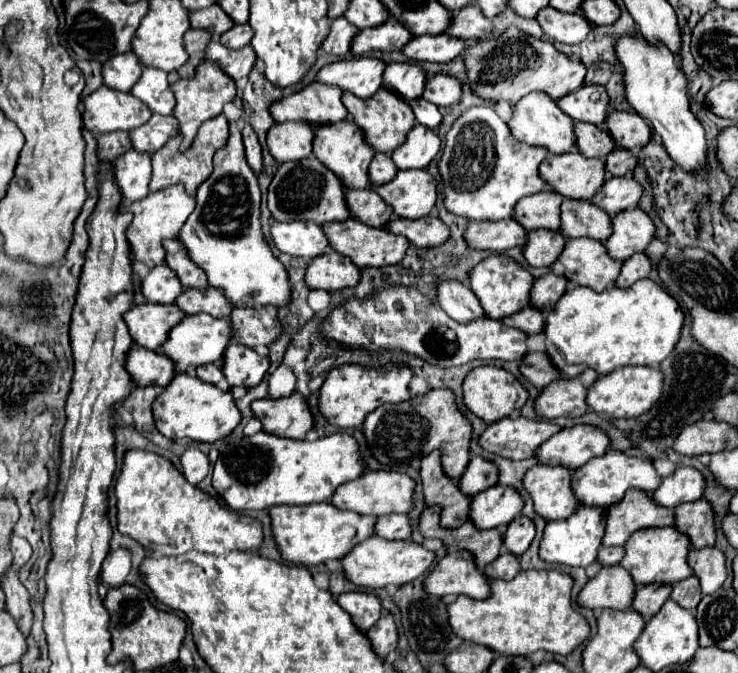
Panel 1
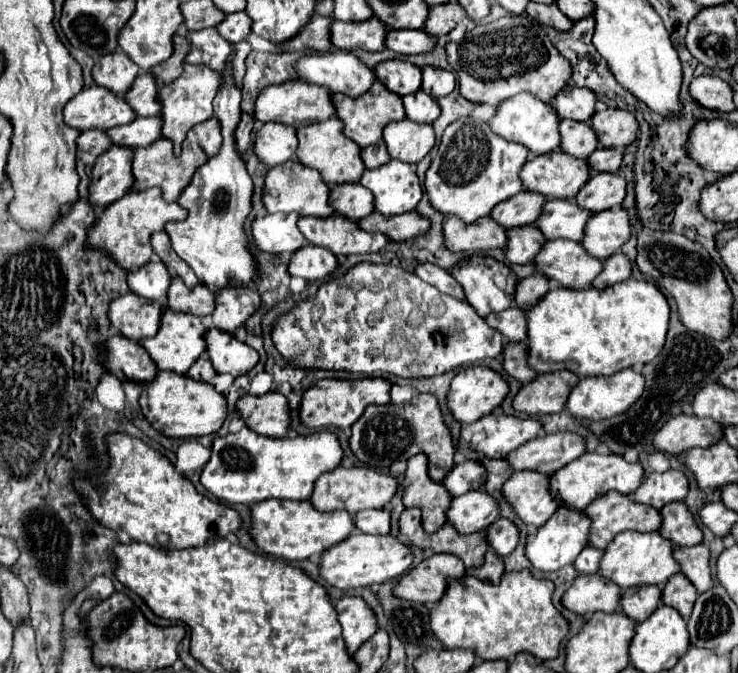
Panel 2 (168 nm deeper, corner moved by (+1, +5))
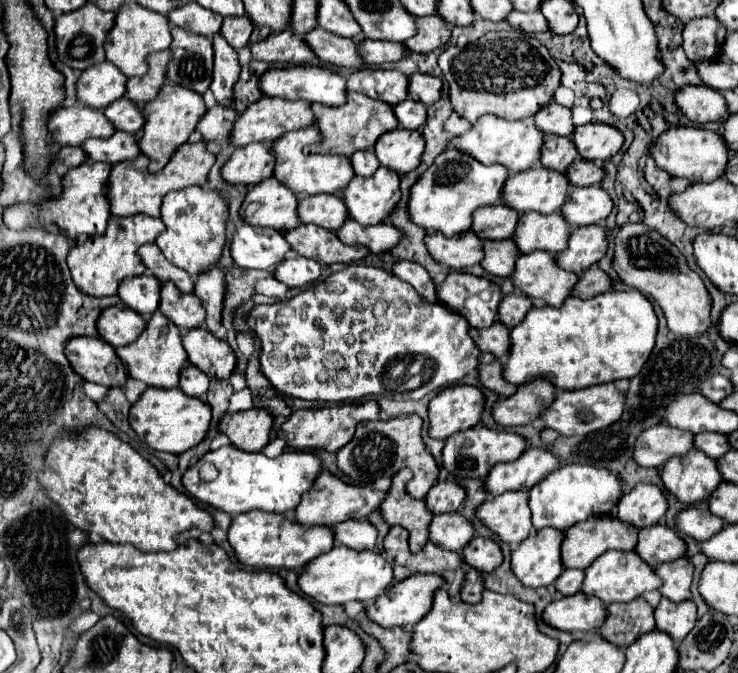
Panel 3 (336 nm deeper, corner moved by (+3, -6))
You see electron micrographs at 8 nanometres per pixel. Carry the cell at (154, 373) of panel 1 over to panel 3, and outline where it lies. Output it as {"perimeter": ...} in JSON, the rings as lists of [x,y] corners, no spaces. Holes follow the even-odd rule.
{"perimeter":[[[69,338],[65,344],[65,356],[83,380],[103,384],[107,388],[123,386],[127,380],[125,366],[121,366],[113,346],[101,338]]]}

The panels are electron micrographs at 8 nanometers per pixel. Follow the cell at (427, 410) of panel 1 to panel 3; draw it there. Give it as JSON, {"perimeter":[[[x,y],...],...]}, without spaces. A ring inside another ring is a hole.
{"perimeter":[[[417,414],[389,418],[387,422],[361,422],[355,430],[353,440],[337,452],[337,468],[357,484],[371,484],[379,476],[393,476],[401,468],[409,468],[413,478],[407,482],[405,490],[409,496],[421,500],[439,476],[437,462],[421,440],[421,426],[423,420]]]}

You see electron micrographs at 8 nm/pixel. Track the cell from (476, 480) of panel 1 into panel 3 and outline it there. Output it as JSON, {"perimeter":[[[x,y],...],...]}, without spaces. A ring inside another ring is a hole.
{"perimeter":[[[437,482],[425,496],[425,504],[431,514],[457,512],[463,500],[465,500],[465,490],[455,482]]]}

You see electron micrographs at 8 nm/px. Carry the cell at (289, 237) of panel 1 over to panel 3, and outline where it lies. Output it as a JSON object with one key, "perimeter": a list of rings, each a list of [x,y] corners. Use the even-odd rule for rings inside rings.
{"perimeter":[[[239,224],[231,240],[231,256],[241,268],[271,270],[291,252],[283,234],[275,228]]]}

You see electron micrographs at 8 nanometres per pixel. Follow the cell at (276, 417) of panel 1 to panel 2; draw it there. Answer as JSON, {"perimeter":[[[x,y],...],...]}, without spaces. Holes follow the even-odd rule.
{"perimeter":[[[277,391],[261,397],[245,395],[237,401],[237,411],[245,423],[265,437],[285,437],[291,429],[291,409],[287,397]]]}

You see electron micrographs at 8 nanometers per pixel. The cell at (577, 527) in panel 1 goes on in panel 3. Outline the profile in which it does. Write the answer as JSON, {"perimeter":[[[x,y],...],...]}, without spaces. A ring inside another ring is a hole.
{"perimeter":[[[545,528],[545,532],[527,536],[511,552],[511,570],[523,586],[549,586],[565,570],[561,564],[561,538],[563,532]]]}

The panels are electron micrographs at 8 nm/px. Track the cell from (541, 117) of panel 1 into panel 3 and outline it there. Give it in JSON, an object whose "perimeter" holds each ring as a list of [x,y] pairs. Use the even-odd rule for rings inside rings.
{"perimeter":[[[481,116],[469,132],[453,138],[451,144],[461,154],[469,154],[485,166],[501,164],[509,170],[509,174],[517,174],[525,168],[531,168],[537,162],[537,152],[541,152],[541,132],[537,132],[533,124],[525,124],[521,120],[507,122],[497,120],[497,116]]]}

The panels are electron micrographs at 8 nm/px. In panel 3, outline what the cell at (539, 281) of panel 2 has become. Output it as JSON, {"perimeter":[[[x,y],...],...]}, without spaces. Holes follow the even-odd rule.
{"perimeter":[[[521,292],[507,294],[499,304],[499,320],[507,328],[513,328],[525,318],[529,308],[531,308],[531,300],[527,296],[521,296]]]}

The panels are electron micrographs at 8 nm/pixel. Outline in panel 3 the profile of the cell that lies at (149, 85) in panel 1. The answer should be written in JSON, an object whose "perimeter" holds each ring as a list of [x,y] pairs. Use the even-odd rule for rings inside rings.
{"perimeter":[[[119,98],[113,104],[109,104],[103,110],[103,114],[117,130],[123,130],[129,134],[137,134],[141,130],[141,124],[145,124],[145,120],[141,120],[141,110],[127,98]]]}

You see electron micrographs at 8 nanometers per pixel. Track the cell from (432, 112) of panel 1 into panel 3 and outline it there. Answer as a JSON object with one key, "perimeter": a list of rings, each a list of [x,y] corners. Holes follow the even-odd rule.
{"perimeter":[[[403,100],[401,104],[397,104],[395,108],[395,116],[399,120],[399,124],[407,130],[421,130],[425,126],[425,106],[421,102],[415,100]]]}

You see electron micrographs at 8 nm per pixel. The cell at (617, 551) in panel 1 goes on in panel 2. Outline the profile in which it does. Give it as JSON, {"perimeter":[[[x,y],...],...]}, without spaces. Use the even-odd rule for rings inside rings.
{"perimeter":[[[587,545],[587,549],[583,549],[583,553],[579,553],[579,557],[575,559],[575,569],[583,575],[587,573],[597,573],[599,571],[599,563],[605,555],[605,549],[597,549],[597,547],[591,547]]]}

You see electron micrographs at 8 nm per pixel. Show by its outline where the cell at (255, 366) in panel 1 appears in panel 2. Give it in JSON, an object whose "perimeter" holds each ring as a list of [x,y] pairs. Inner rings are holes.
{"perimeter":[[[215,327],[205,333],[207,341],[207,355],[211,357],[211,363],[215,365],[217,373],[229,373],[233,377],[247,375],[257,363],[259,353],[249,347],[243,341],[237,341],[229,333],[223,333]]]}

